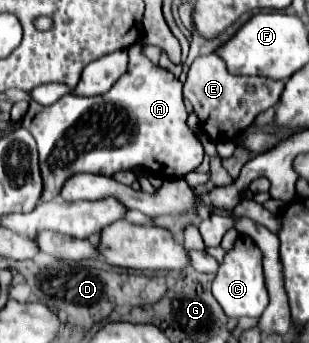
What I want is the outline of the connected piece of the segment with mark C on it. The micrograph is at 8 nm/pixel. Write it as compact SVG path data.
M240 235L236 239L234 249L226 253L226 257L220 263L220 269L216 273L216 279L212 283L212 293L228 317L232 317L232 319L242 319L242 317L260 319L260 315L264 313L264 307L268 305L268 293L266 293L264 275L262 275L262 253L256 247L256 243L252 243L250 237Z

